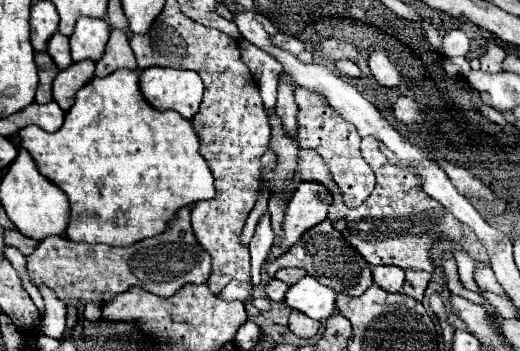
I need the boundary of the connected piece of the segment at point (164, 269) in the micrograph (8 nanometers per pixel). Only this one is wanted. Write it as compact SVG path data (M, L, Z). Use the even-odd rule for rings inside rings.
M182 208L166 232L130 246L90 246L68 238L46 238L26 256L26 272L36 288L48 286L66 306L84 308L86 304L104 306L104 302L112 302L116 294L126 292L130 286L170 298L184 284L206 284L212 274L212 258L192 232L190 210Z

